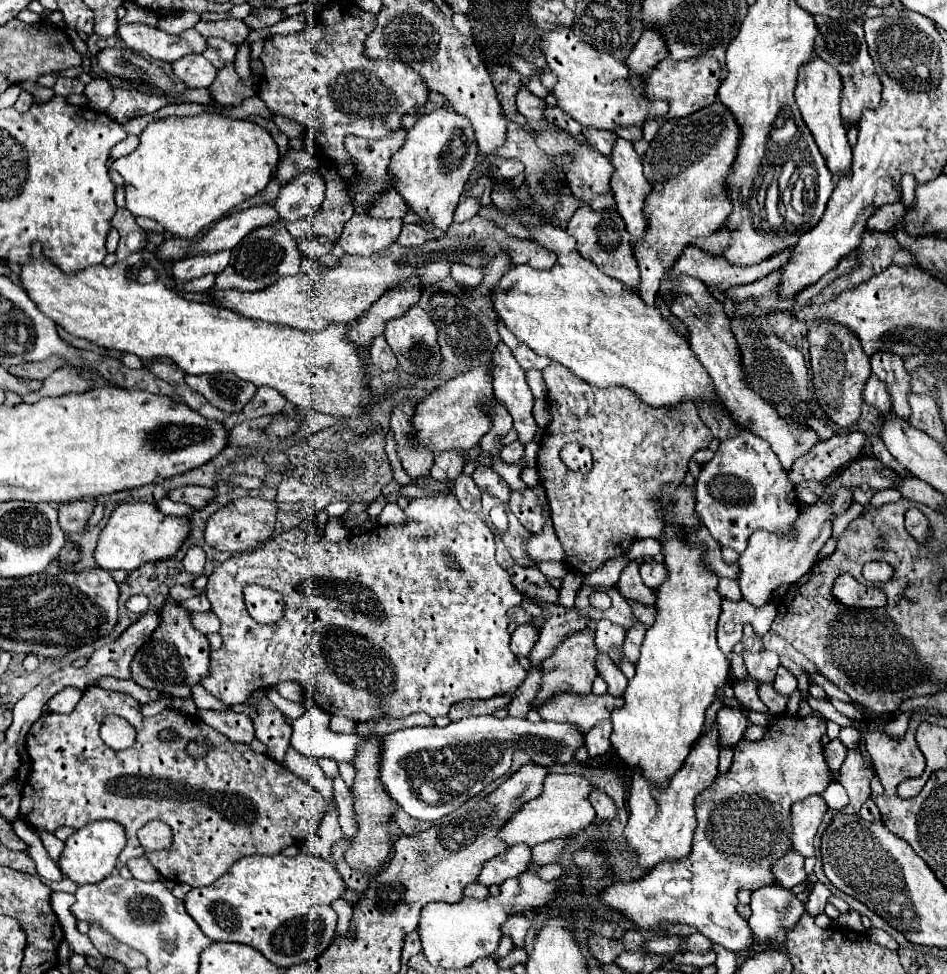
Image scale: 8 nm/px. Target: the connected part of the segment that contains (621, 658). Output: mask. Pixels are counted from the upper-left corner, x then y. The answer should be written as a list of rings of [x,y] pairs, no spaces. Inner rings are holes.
[[[606,618],[598,620],[596,622],[596,646],[598,646],[598,652],[606,654],[610,660],[616,662],[616,666],[624,672],[626,678],[632,678],[634,676],[634,664],[626,658],[624,650],[622,650],[622,644],[624,644],[624,638],[626,638],[626,630]]]

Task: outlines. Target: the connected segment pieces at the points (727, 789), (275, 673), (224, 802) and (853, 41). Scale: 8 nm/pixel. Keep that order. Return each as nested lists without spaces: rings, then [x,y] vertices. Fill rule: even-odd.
[[[814,712],[804,720],[780,714],[776,716],[774,724],[768,728],[768,734],[762,740],[740,740],[736,744],[732,770],[726,776],[718,776],[718,780],[696,800],[698,828],[692,844],[692,858],[686,858],[686,862],[662,862],[662,866],[656,866],[650,874],[636,882],[616,882],[602,892],[602,902],[610,910],[622,914],[634,930],[650,932],[664,930],[676,924],[686,924],[704,934],[714,944],[724,946],[726,950],[744,950],[750,944],[750,926],[736,912],[736,892],[740,888],[756,890],[768,884],[778,884],[772,878],[770,866],[772,862],[776,862],[776,858],[788,852],[790,806],[810,794],[822,792],[824,734],[826,724],[820,720],[820,712]]]
[[[454,494],[448,496],[434,496],[434,498],[412,498],[410,504],[404,508],[406,512],[406,522],[398,526],[374,526],[368,532],[360,536],[350,536],[344,538],[338,544],[330,544],[324,538],[320,542],[308,542],[312,536],[310,528],[296,528],[290,532],[284,532],[268,542],[264,546],[252,550],[252,552],[242,552],[234,554],[226,562],[214,568],[214,572],[208,576],[208,586],[206,586],[206,596],[212,604],[212,610],[220,618],[220,634],[222,634],[222,648],[210,654],[210,670],[208,674],[200,680],[200,684],[220,702],[226,706],[242,704],[244,698],[256,690],[262,688],[272,688],[282,682],[298,682],[304,692],[328,714],[340,714],[346,718],[352,718],[354,722],[368,722],[376,720],[380,716],[386,718],[406,718],[416,712],[426,712],[430,718],[436,716],[446,716],[452,704],[458,704],[462,700],[486,700],[494,698],[500,694],[514,694],[520,684],[526,680],[526,670],[520,666],[518,658],[510,652],[510,632],[508,632],[508,618],[506,612],[512,606],[518,606],[524,602],[524,594],[512,584],[510,574],[502,570],[494,558],[494,530],[480,520],[476,514],[464,510]],[[248,584],[260,584],[266,588],[272,588],[284,596],[286,608],[284,608],[284,620],[278,624],[258,624],[254,622],[244,606],[242,590]]]
[[[90,686],[70,714],[42,714],[26,734],[26,752],[30,756],[30,774],[22,786],[20,816],[36,830],[54,834],[60,826],[86,826],[96,820],[114,820],[126,832],[126,846],[120,862],[126,864],[134,856],[146,854],[136,832],[150,820],[162,820],[172,828],[172,846],[168,850],[150,852],[150,864],[166,878],[188,882],[190,886],[208,886],[230,870],[244,856],[274,856],[286,846],[302,844],[314,836],[326,802],[320,792],[308,786],[282,764],[266,754],[258,754],[250,744],[230,742],[224,734],[200,722],[200,718],[184,718],[168,708],[156,716],[142,716],[140,702],[132,696]],[[100,716],[122,716],[136,728],[136,744],[128,750],[114,752],[100,738]],[[188,740],[206,740],[214,748],[206,758],[190,758],[186,754]]]
[[[832,22],[832,24],[818,26],[814,54],[824,58],[830,66],[834,66],[842,74],[844,90],[842,90],[840,112],[842,112],[844,126],[858,124],[862,110],[866,110],[866,108],[876,110],[880,106],[882,84],[880,84],[880,78],[874,70],[872,58],[870,58],[868,48],[866,48],[864,32],[862,32],[862,26],[858,22]]]

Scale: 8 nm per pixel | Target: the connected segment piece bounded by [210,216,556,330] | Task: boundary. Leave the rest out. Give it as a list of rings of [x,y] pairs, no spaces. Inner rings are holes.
[[[474,216],[462,224],[452,224],[444,238],[426,242],[424,246],[404,248],[400,244],[392,244],[382,254],[372,254],[368,258],[342,256],[336,266],[328,266],[316,276],[296,274],[284,276],[276,280],[266,290],[244,292],[244,290],[210,290],[212,300],[220,308],[228,308],[244,318],[254,318],[270,324],[286,324],[300,330],[322,330],[328,322],[354,322],[364,310],[368,310],[388,288],[396,286],[408,276],[420,276],[422,284],[434,284],[450,274],[450,262],[462,262],[468,266],[486,266],[492,254],[500,246],[512,248],[512,264],[528,264],[536,270],[548,270],[556,264],[556,254],[532,240],[520,240],[504,230],[496,228],[494,222]]]

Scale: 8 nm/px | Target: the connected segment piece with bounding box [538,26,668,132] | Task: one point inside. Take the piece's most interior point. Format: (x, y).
(594, 88)

